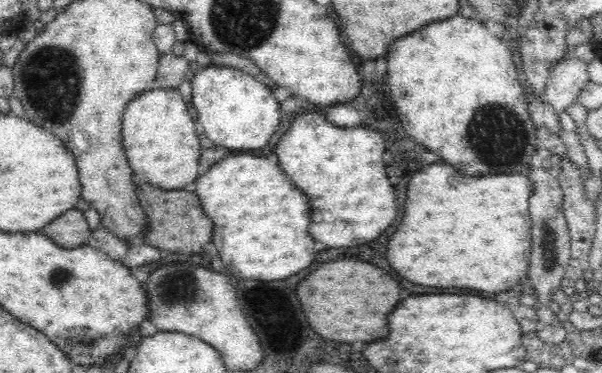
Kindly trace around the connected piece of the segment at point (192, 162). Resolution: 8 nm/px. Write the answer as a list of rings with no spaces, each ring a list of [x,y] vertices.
[[[155,86],[134,96],[122,114],[121,131],[135,183],[148,182],[166,192],[185,189],[198,178],[196,172],[203,148],[196,136],[198,130],[194,129],[194,121],[177,89]]]

